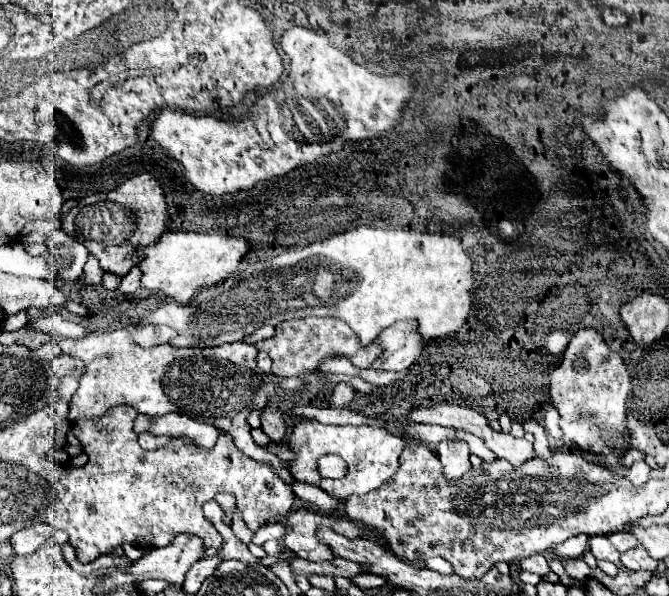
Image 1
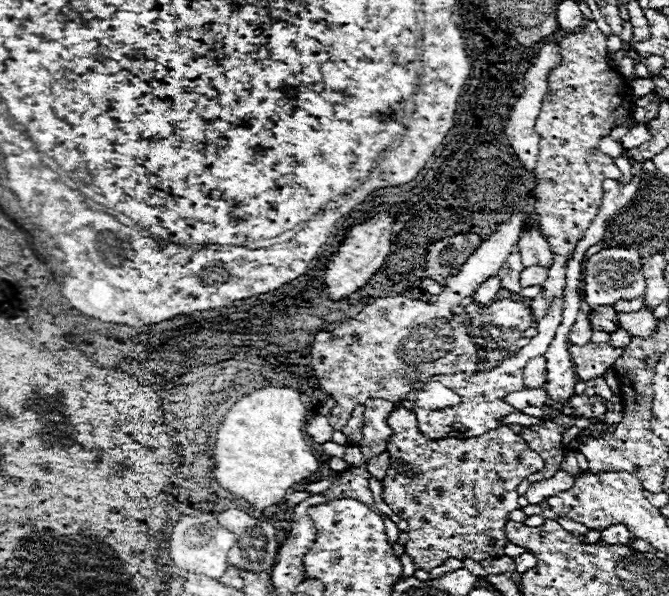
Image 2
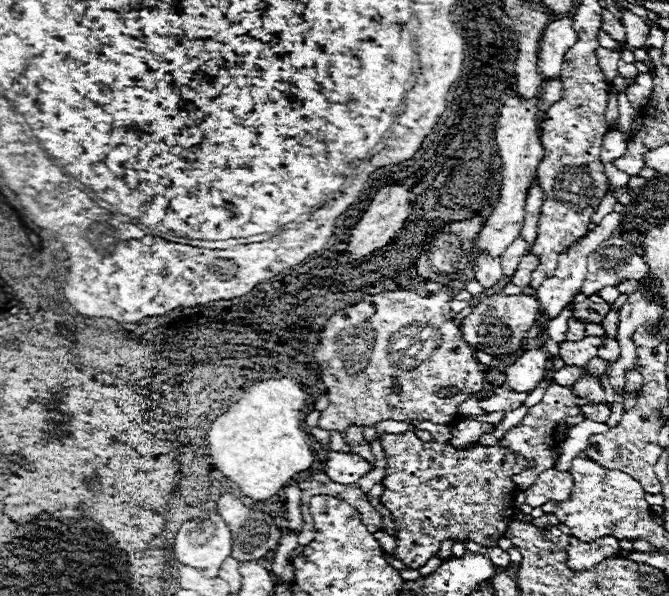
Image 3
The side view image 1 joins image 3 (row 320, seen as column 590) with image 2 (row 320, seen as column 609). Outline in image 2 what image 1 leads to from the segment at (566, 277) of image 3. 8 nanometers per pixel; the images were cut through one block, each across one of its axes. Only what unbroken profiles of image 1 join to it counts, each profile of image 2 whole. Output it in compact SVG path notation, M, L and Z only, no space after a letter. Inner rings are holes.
M566 294L556 296L552 300L552 306L548 308L548 314L538 322L536 330L538 334L530 340L528 346L520 348L516 356L506 358L498 368L494 370L486 370L486 372L478 372L474 376L466 376L466 374L452 374L452 376L436 376L434 382L444 384L446 388L450 388L452 392L456 392L460 396L460 404L452 406L452 408L442 408L436 412L424 412L424 408L414 404L414 412L418 418L418 428L426 438L438 440L438 438L476 438L488 430L494 430L498 426L502 426L502 422L498 422L498 416L506 416L510 412L516 412L512 406L508 406L502 398L510 392L516 390L524 390L524 382L522 382L522 368L526 366L526 362L534 356L542 356L548 350L548 344L552 342L556 328L560 326L562 320L562 306L564 306Z

